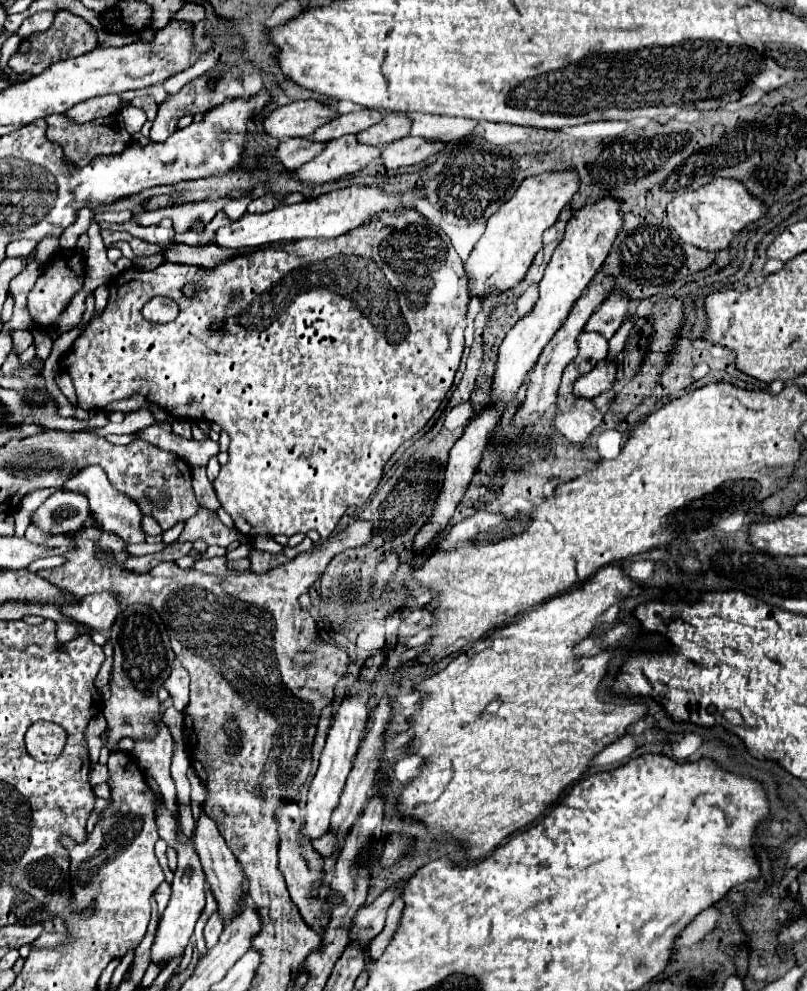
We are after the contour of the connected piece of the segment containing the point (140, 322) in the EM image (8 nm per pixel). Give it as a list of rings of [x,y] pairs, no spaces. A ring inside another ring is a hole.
[[[403,210],[403,214],[383,214],[379,222],[371,222],[371,226],[363,226],[359,230],[351,230],[351,234],[343,234],[337,238],[307,238],[291,244],[275,244],[269,248],[261,248],[253,254],[235,256],[215,270],[207,270],[201,266],[189,264],[171,264],[165,262],[155,270],[129,268],[115,276],[109,284],[109,302],[99,320],[93,320],[85,332],[77,336],[71,344],[69,352],[59,360],[61,370],[65,370],[75,386],[79,406],[87,412],[95,408],[105,408],[113,400],[121,400],[139,392],[151,404],[163,406],[171,416],[183,420],[209,420],[217,422],[231,436],[229,446],[229,462],[221,466],[219,476],[213,482],[217,498],[225,512],[233,518],[235,528],[245,536],[275,536],[275,534],[307,534],[309,530],[317,530],[321,538],[329,538],[339,518],[345,514],[349,506],[363,506],[367,498],[377,488],[383,468],[395,450],[409,438],[413,438],[435,414],[441,400],[447,396],[453,376],[459,368],[461,354],[465,348],[465,328],[467,328],[467,310],[469,310],[469,280],[463,268],[463,260],[455,252],[449,236],[435,224],[431,224],[423,214],[415,210]],[[195,282],[195,298],[185,298],[181,294],[183,284]],[[153,296],[173,298],[179,306],[179,314],[175,320],[161,324],[143,318],[141,308]],[[221,322],[223,328],[213,330],[211,324]]]

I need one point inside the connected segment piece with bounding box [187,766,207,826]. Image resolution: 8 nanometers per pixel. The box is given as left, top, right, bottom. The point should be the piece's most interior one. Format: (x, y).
(198, 795)

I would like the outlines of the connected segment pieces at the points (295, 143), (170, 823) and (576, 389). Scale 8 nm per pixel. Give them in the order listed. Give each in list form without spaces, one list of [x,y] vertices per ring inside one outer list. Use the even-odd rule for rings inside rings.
[[[285,138],[277,148],[277,158],[287,170],[297,170],[319,152],[327,142],[313,142],[311,138]]]
[[[159,806],[157,810],[157,828],[159,837],[167,843],[168,847],[174,848],[179,856],[179,866],[175,870],[175,878],[173,878],[173,884],[171,884],[171,900],[165,908],[165,912],[161,914],[161,920],[159,920],[159,928],[157,928],[157,936],[155,936],[155,942],[153,942],[153,948],[151,948],[151,960],[153,962],[169,962],[173,956],[179,956],[183,952],[183,948],[187,946],[191,934],[193,934],[193,928],[195,928],[195,922],[199,920],[203,908],[205,908],[205,872],[203,872],[203,866],[201,866],[201,860],[195,852],[191,844],[181,844],[177,840],[177,821],[172,812],[165,808],[165,806]]]
[[[621,354],[613,360],[605,358],[601,360],[589,374],[581,374],[575,384],[573,384],[573,394],[575,398],[591,400],[593,396],[599,396],[605,390],[611,390],[615,386],[615,376],[617,376],[617,366],[619,366]]]

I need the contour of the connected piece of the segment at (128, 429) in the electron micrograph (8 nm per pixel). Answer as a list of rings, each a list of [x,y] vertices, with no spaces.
[[[139,408],[135,412],[129,412],[121,424],[112,425],[112,422],[109,422],[103,428],[94,429],[93,433],[101,437],[106,437],[108,434],[133,434],[137,430],[143,430],[145,426],[151,426],[153,422],[155,422],[153,414],[147,408],[145,410]]]

